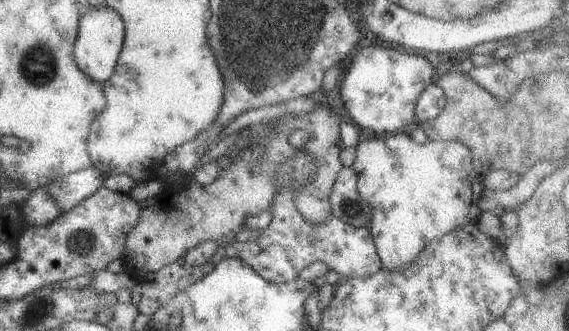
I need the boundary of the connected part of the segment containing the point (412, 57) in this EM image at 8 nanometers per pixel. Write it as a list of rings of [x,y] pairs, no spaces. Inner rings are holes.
[[[386,45],[384,48],[380,46],[370,46],[370,48],[360,48],[356,54],[352,54],[348,57],[350,60],[346,60],[340,71],[340,98],[342,98],[342,108],[345,108],[348,112],[348,116],[353,120],[356,126],[360,126],[361,129],[366,129],[374,132],[376,136],[388,136],[396,135],[398,133],[407,132],[412,126],[414,126],[414,106],[421,90],[424,90],[426,86],[431,85],[434,82],[433,68],[430,62],[422,53],[407,51],[400,49],[399,47],[393,47]]]

